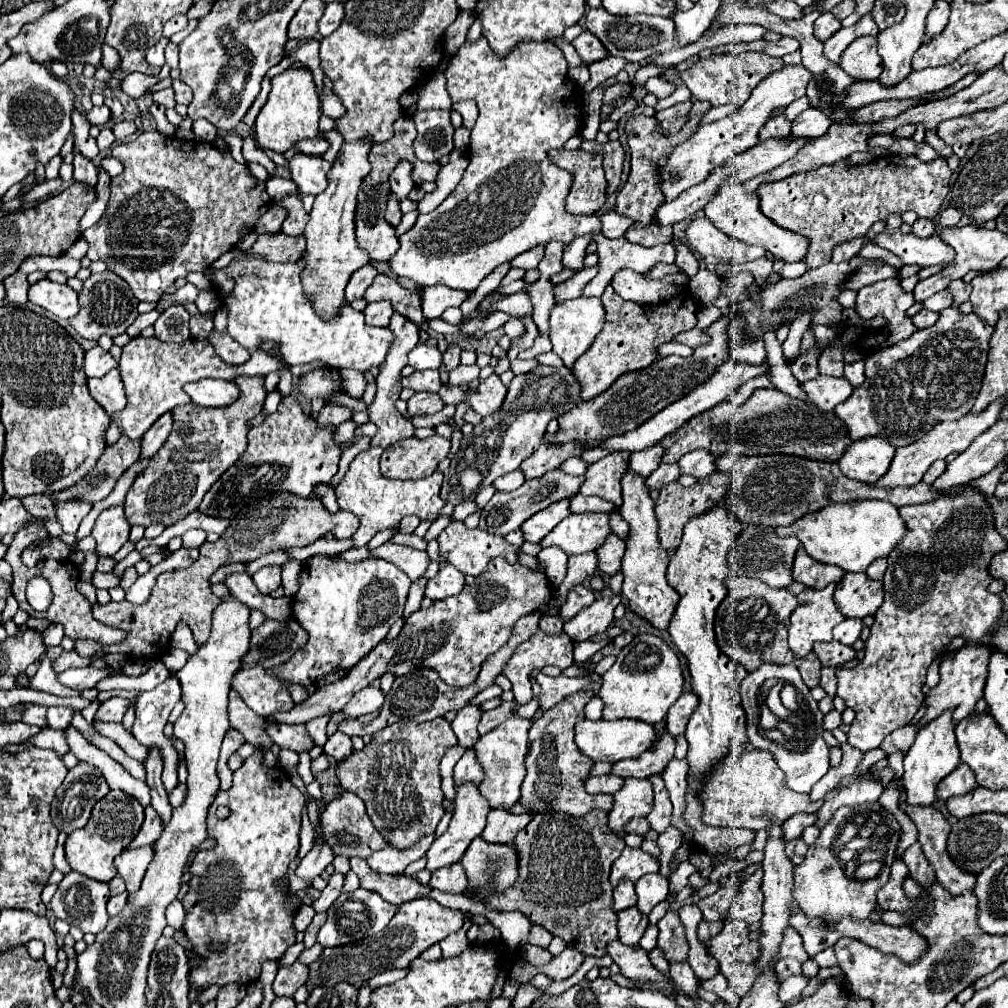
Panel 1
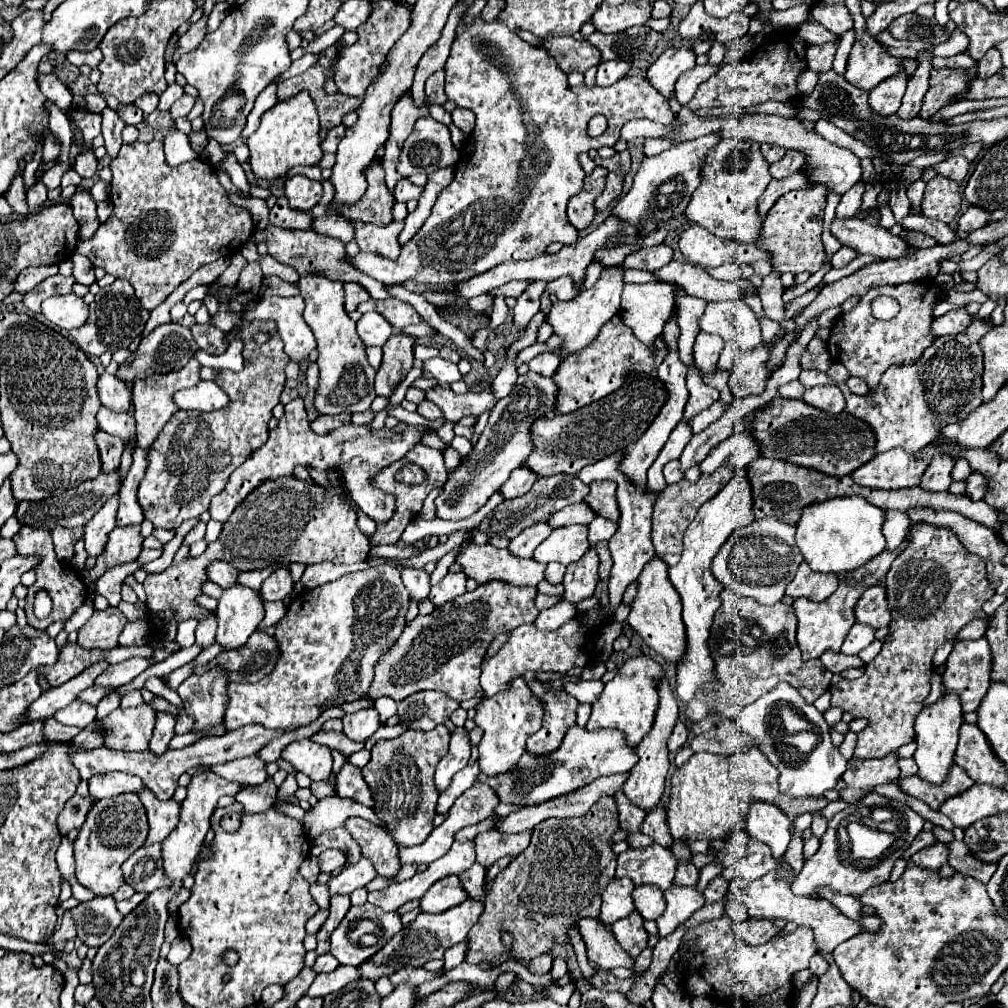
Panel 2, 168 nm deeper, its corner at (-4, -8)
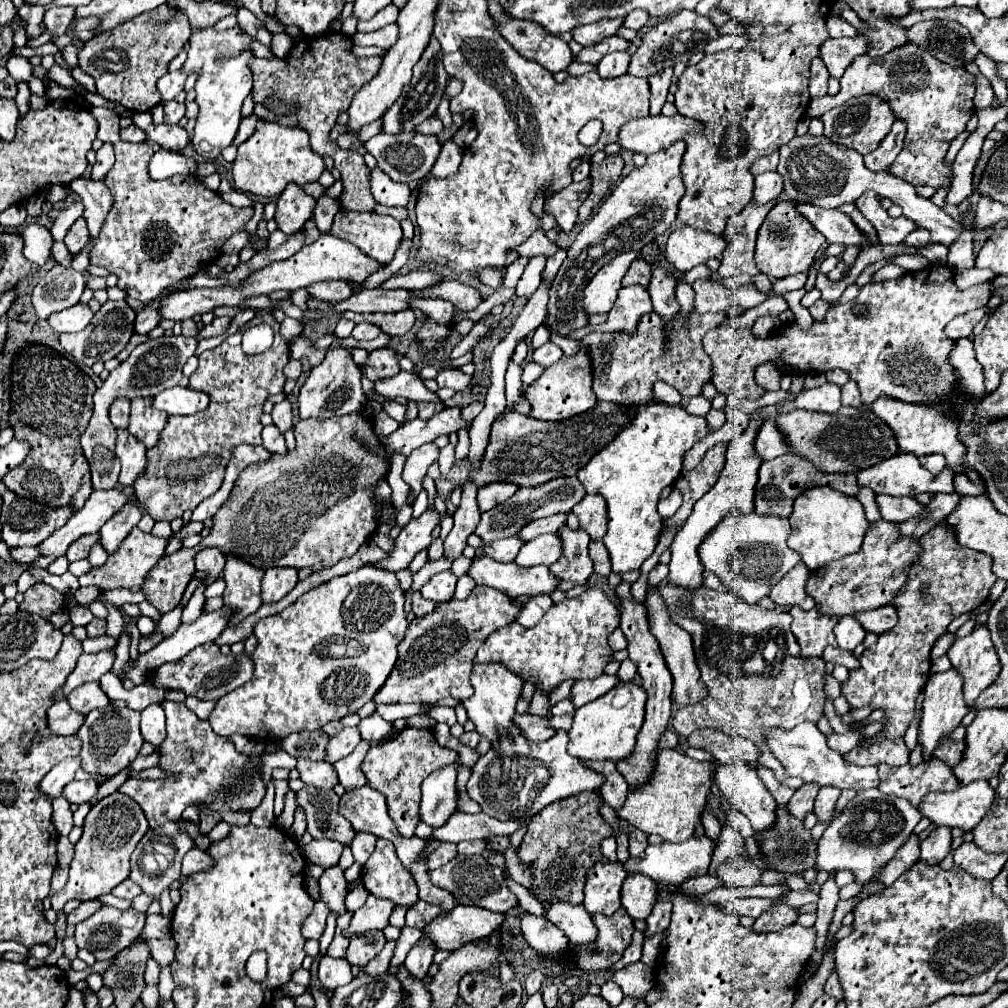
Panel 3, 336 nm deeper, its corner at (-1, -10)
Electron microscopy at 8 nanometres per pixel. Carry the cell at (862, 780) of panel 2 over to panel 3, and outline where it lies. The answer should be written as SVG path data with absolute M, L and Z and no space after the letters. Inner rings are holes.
M898 739L896 743L872 743L872 747L864 747L858 745L854 751L850 751L848 755L844 755L844 761L848 765L890 765L890 767L898 767L898 765L906 765L908 763L908 747L904 745L904 739Z

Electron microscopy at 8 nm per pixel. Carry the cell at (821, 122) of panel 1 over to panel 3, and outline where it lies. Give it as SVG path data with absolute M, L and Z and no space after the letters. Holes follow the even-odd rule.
M766 171L756 175L756 189L754 189L754 201L756 203L768 203L776 199L782 193L784 181L778 171Z

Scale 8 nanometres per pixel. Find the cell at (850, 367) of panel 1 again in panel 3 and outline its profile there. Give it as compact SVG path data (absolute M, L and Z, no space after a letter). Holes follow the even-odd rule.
M848 381L848 383L842 387L842 405L844 405L844 407L860 407L860 405L862 405L860 391L858 391L858 385L856 385L854 381Z

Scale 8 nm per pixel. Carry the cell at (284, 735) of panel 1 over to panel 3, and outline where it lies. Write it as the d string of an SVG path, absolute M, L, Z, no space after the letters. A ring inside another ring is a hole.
M298 759L296 765L300 779L306 785L312 787L320 787L320 789L332 789L338 781L338 775L334 771L334 767L326 761L312 761L312 759Z

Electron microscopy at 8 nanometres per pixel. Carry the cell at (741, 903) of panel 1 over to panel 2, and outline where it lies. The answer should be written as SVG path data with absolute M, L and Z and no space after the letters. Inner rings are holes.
M767 873L755 881L745 881L741 877L735 877L728 886L728 891L733 894L741 894L743 903L749 909L749 915L755 919L785 919L785 921L795 921L797 925L807 925L815 931L815 943L819 953L823 951L833 951L839 943L847 941L849 937L855 937L861 933L861 925L843 913L839 913L829 901L825 899L809 899L809 897L797 897L789 889L785 881L779 881L775 873Z

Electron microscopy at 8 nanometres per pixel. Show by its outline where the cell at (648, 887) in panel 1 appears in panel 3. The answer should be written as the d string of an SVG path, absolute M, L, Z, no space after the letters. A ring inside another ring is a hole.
M628 875L622 887L622 907L632 919L646 919L656 903L656 883L646 875Z

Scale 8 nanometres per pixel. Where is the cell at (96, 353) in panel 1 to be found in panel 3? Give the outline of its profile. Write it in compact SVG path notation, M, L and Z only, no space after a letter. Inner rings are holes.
M116 397L114 403L110 405L110 421L118 429L128 427L128 415L130 415L130 399L126 397Z

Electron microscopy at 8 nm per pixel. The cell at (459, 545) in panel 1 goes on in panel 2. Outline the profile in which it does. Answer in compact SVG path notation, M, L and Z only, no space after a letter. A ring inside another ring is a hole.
M469 543L457 557L457 563L463 565L465 575L475 579L477 583L499 579L511 585L537 587L545 579L545 565L533 559L515 557L507 549L497 549L489 543Z

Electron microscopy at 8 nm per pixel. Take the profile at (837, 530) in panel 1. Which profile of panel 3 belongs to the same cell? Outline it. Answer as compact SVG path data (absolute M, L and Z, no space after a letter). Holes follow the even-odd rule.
M812 487L806 489L796 501L790 515L792 533L788 537L788 547L800 553L802 561L810 569L828 565L830 561L842 559L850 553L856 553L862 547L864 535L870 527L864 515L864 507L856 497L848 497L830 487Z

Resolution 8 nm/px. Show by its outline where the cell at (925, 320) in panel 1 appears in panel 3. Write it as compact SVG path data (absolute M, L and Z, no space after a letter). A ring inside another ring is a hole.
M980 307L980 309L968 311L966 315L960 315L960 317L952 319L952 321L946 325L946 329L944 329L946 337L950 337L950 339L954 339L954 341L960 339L960 337L970 337L974 325L976 325L980 319L984 319L984 315L986 315L986 307Z

